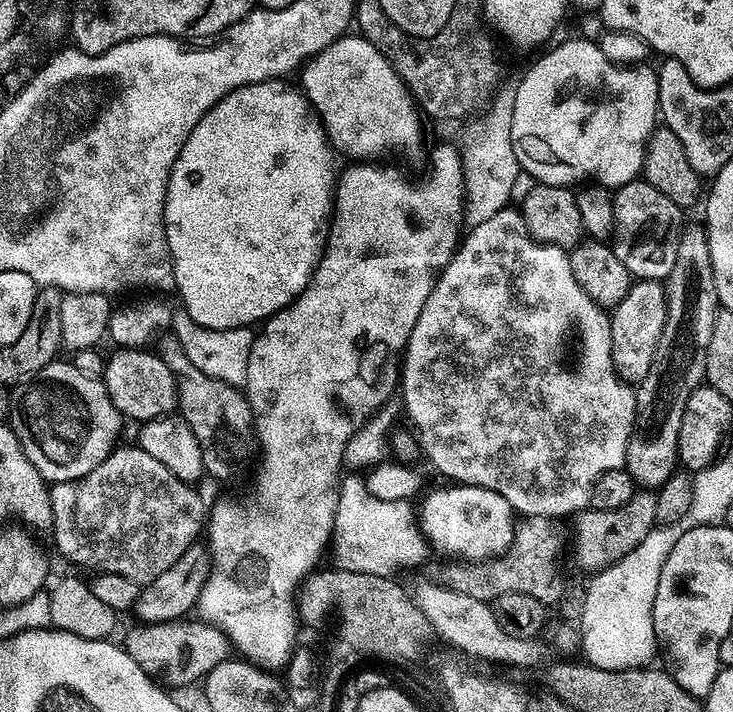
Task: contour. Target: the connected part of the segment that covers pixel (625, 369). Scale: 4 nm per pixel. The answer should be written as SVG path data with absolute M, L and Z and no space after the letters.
M636 280L626 298L611 309L612 362L616 367L617 376L623 383L639 386L642 378L650 374L650 366L654 362L654 354L664 329L667 313L666 288L658 280Z

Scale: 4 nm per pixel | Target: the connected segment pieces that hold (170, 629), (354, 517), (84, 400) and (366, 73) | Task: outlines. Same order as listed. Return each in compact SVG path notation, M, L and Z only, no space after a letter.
M185 618L183 620L171 620L170 622L158 622L157 624L146 624L140 622L135 626L137 628L130 629L129 632L125 634L124 640L122 639L122 647L124 651L130 654L130 658L134 658L134 662L138 662L138 666L142 666L142 670L145 674L153 678L161 678L160 676L165 676L166 679L172 680L172 684L176 688L184 688L187 684L194 683L195 680L196 683L203 681L204 677L208 675L208 672L214 670L214 666L218 666L223 660L229 659L230 645L224 634L219 632L219 630L213 627L212 624L205 624L204 621L199 618Z
M348 474L341 479L330 552L334 554L332 562L335 567L375 576L389 576L396 573L399 567L422 563L430 553L430 545L411 501L377 498L370 492L363 477Z
M60 363L46 366L30 382L15 385L8 415L26 458L52 484L80 479L94 470L117 447L122 423L103 379L95 380L72 364Z
M345 34L307 61L303 65L303 72L302 91L324 123L324 133L328 135L329 144L339 155L341 152L349 156L352 162L376 162L379 156L386 155L388 151L405 152L412 156L419 150L422 112L416 97L396 73L391 59L385 57L370 41L359 34Z

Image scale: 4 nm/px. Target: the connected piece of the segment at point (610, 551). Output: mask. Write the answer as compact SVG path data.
M640 490L630 498L630 502L626 502L626 506L618 506L618 510L589 507L579 513L575 520L576 525L572 528L572 552L576 555L576 564L587 574L595 574L630 554L630 550L634 550L634 546L638 546L638 542L642 542L642 538L646 538L646 534L657 527L656 497L651 491Z

